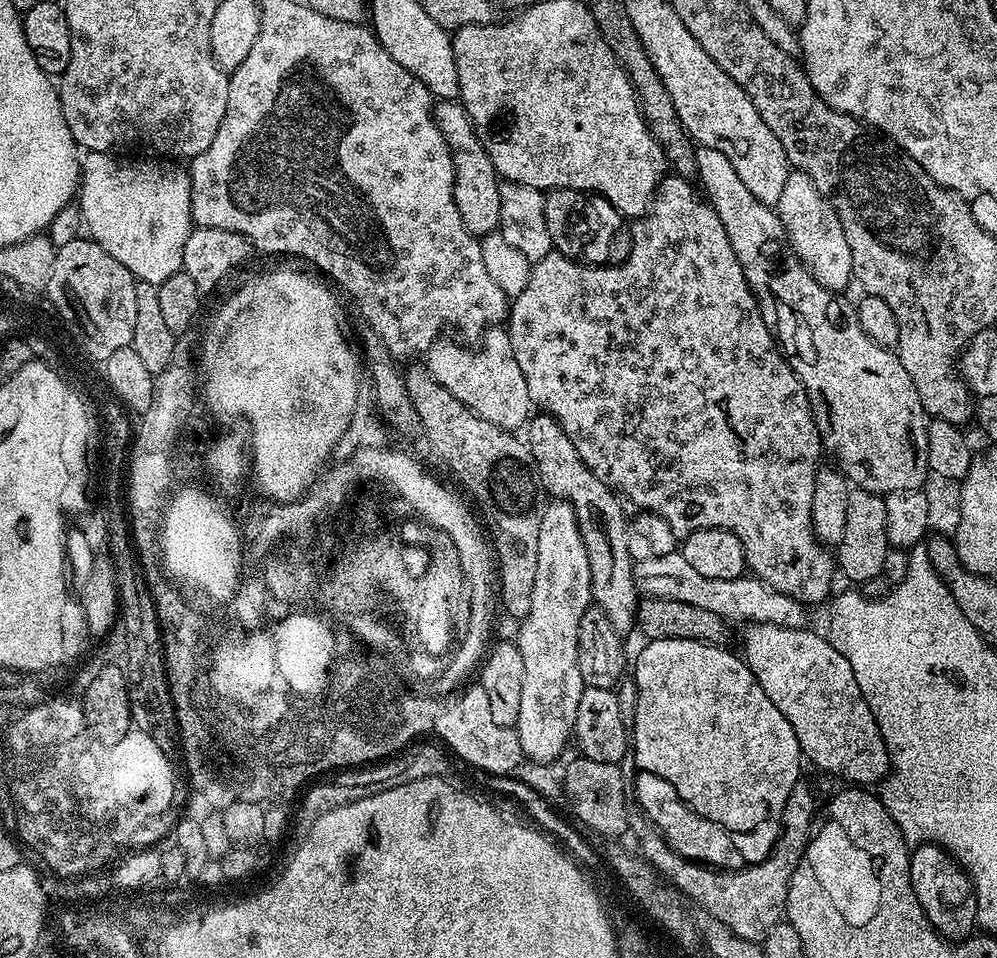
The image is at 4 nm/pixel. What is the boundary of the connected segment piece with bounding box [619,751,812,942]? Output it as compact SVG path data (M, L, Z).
M631 751L622 754L619 762L622 770L622 790L626 794L626 822L630 836L636 839L635 847L655 872L659 873L675 886L689 901L705 908L718 922L722 922L735 936L743 940L759 941L772 926L782 920L784 903L788 887L792 881L794 870L801 864L802 856L796 852L796 824L804 824L812 816L812 792L804 782L790 790L790 798L786 798L784 819L779 829L780 837L772 848L772 853L757 864L737 868L736 871L713 870L711 867L695 860L688 860L682 854L676 853L663 836L653 827L651 820L641 812L639 798L635 792L636 755Z

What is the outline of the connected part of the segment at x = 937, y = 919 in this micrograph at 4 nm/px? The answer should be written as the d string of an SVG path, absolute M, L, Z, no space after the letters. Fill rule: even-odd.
M918 844L908 857L908 873L914 894L936 933L949 942L967 940L978 924L976 891L960 862L937 844Z

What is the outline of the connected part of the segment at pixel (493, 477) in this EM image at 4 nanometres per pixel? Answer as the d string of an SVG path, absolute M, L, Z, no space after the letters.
M412 362L403 373L406 388L410 394L414 410L419 420L418 428L424 431L428 444L444 459L444 464L468 487L470 495L480 507L479 515L484 515L487 535L494 549L494 560L500 563L500 600L504 608L515 618L530 614L530 602L534 598L534 574L538 570L538 526L542 523L542 514L546 503L546 493L540 487L538 466L534 454L530 454L527 443L509 429L494 426L494 422L483 420L474 410L470 410L450 390L446 390L428 373L423 363Z

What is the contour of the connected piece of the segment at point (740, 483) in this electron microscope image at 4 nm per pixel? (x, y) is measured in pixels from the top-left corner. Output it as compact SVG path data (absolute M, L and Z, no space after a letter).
M678 175L660 181L652 205L642 218L633 223L636 225L632 228L632 249L621 264L612 262L607 266L593 266L571 256L563 256L555 250L548 252L546 258L535 261L530 282L526 282L526 290L522 290L522 294L514 297L510 304L506 321L510 346L514 346L514 358L518 358L518 366L522 370L522 378L526 378L526 390L533 405L558 421L562 430L570 434L570 442L574 442L578 458L582 458L582 462L586 462L586 466L590 466L592 473L602 478L608 488L623 497L629 505L632 503L633 509L651 513L656 518L661 516L677 538L689 536L694 534L694 530L703 528L730 530L738 542L742 542L747 571L757 580L769 584L782 594L790 594L790 598L802 605L820 604L833 595L832 572L834 576L833 553L817 540L812 529L814 478L822 453L820 432L812 417L806 390L798 374L794 374L788 360L781 354L780 345L770 334L746 274L742 274L742 266L738 258L734 258L734 246L730 246L730 238L726 238L722 218L718 218L716 211L694 184L692 189L692 184L691 179Z

